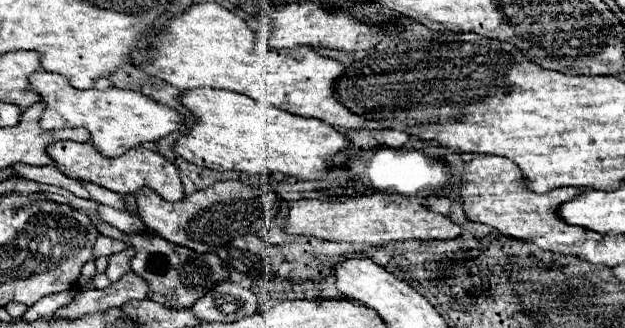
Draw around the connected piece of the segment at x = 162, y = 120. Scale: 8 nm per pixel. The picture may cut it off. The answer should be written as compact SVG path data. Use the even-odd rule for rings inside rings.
M37 71L29 77L31 89L41 97L45 103L45 111L41 115L41 127L43 129L57 129L57 127L85 127L91 133L91 145L103 155L103 157L119 157L131 147L137 147L141 143L157 141L159 137L165 137L173 131L183 129L185 117L181 117L177 111L155 103L153 99L137 93L137 91L125 91L125 89L87 89L79 91L75 87L69 87L69 81L63 75Z

